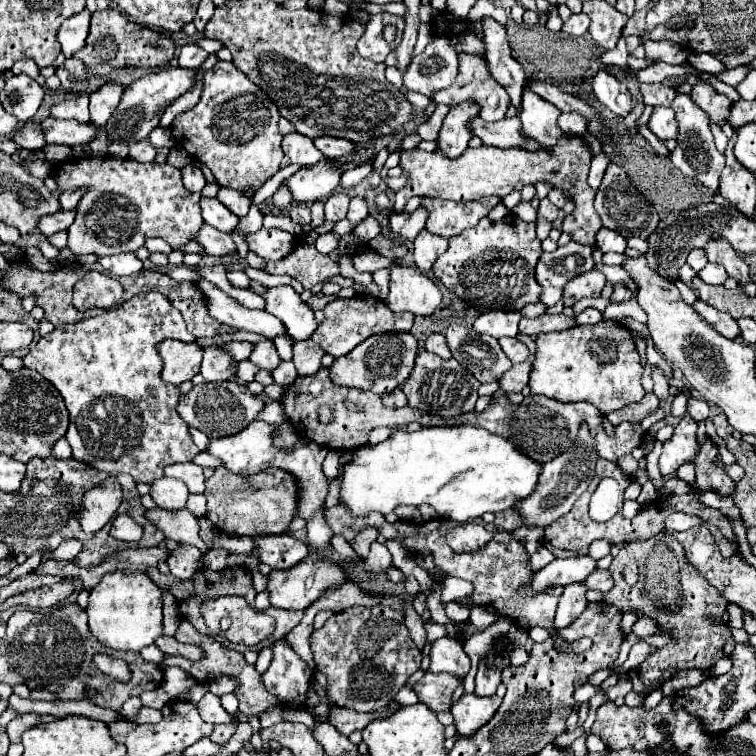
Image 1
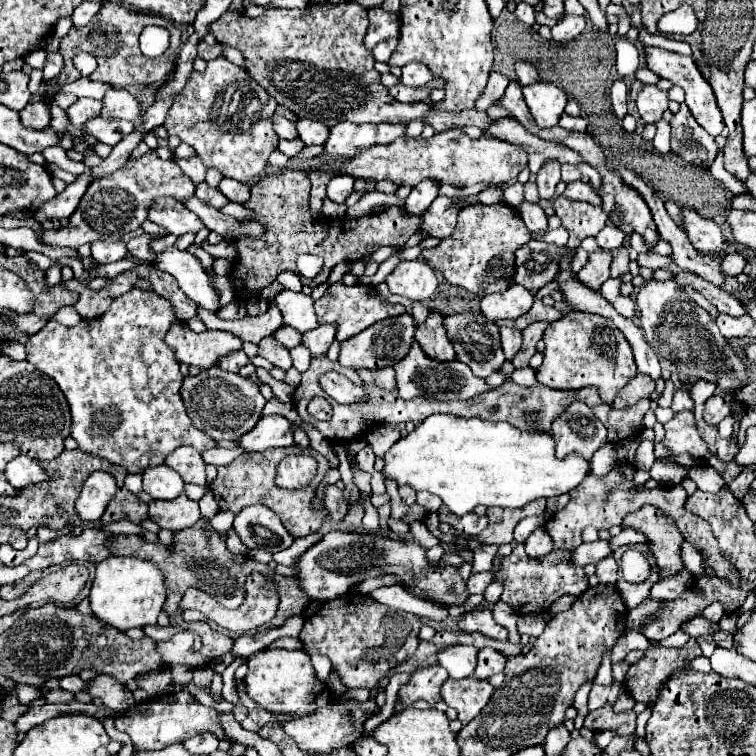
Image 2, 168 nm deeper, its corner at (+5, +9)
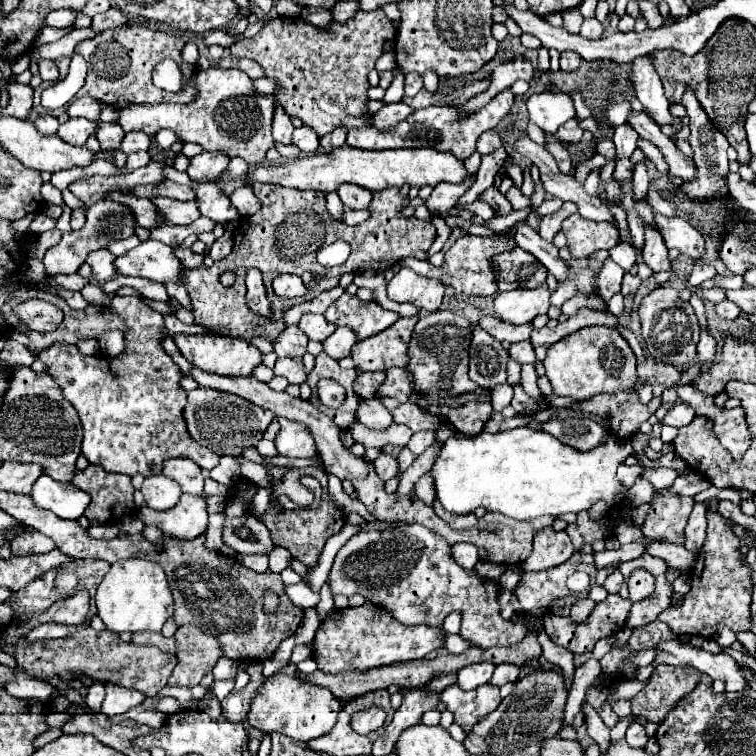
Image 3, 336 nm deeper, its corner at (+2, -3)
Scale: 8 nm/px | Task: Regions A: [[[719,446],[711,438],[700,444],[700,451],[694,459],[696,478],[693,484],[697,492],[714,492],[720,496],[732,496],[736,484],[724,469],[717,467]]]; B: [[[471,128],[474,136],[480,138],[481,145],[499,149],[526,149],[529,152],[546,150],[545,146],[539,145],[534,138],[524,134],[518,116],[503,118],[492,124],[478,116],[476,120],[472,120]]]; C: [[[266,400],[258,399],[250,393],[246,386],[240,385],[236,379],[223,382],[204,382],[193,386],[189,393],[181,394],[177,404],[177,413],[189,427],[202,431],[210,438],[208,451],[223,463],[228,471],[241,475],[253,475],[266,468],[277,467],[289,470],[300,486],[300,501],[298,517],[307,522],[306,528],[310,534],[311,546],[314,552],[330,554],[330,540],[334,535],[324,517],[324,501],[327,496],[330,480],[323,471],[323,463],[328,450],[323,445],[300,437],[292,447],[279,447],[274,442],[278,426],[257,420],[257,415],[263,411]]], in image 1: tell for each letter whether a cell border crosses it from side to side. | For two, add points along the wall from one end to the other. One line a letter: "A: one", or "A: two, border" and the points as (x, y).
A: one
B: one
C: two, border (256, 420), (253, 420), (239, 432), (229, 436), (210, 439)

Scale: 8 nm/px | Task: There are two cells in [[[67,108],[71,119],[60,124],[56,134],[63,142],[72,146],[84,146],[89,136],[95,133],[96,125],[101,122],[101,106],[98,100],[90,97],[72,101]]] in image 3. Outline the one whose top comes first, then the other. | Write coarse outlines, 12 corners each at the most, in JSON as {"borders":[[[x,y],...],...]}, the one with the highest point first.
{"borders":[[[83,97],[72,101],[68,116],[101,122],[98,100]],[[82,117],[60,124],[56,134],[72,146],[84,146],[96,123]]]}

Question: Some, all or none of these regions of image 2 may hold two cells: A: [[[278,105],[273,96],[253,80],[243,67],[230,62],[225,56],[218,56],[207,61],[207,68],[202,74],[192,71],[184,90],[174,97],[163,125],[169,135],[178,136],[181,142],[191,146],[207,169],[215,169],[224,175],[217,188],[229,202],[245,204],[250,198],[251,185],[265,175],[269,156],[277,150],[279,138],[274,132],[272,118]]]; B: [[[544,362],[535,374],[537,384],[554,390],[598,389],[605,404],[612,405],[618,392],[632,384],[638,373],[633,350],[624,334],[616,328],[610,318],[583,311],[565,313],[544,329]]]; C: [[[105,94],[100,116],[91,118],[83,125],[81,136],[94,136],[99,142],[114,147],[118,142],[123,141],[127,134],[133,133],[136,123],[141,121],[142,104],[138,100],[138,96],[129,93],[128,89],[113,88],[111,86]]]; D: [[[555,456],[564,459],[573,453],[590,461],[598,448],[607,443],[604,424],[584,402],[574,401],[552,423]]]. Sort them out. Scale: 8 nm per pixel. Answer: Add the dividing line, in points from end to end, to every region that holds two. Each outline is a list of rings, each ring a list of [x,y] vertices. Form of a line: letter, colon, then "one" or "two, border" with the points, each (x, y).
A: two, border (225, 177), (231, 177), (238, 182), (250, 185)
B: one
C: two, border (99, 116), (106, 119), (127, 119), (135, 123)
D: one

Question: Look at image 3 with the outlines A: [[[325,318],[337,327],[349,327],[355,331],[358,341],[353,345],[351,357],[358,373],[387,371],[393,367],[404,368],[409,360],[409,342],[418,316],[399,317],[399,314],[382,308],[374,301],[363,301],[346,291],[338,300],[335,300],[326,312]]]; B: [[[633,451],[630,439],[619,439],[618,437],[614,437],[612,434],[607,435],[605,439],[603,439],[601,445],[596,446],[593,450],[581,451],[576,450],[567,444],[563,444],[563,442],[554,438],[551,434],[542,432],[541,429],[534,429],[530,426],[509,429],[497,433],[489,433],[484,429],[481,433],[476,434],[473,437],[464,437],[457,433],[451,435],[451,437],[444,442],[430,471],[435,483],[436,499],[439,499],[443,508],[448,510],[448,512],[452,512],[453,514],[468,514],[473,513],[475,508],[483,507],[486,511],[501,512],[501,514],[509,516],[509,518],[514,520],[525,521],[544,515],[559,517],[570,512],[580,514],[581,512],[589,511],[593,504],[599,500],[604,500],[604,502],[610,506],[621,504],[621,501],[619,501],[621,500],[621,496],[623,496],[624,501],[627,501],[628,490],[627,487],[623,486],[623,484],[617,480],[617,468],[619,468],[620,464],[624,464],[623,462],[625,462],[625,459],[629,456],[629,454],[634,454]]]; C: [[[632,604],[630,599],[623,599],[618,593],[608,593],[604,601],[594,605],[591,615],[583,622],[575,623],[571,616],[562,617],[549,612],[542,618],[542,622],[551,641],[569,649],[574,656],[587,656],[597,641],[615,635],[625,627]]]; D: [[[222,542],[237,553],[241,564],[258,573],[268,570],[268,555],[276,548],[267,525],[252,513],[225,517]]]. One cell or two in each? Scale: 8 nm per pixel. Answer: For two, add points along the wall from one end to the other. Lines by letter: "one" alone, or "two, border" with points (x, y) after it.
A: two, border (399, 317), (384, 330), (358, 341)
B: one
C: one
D: two, border (237, 554), (253, 553), (268, 554)

